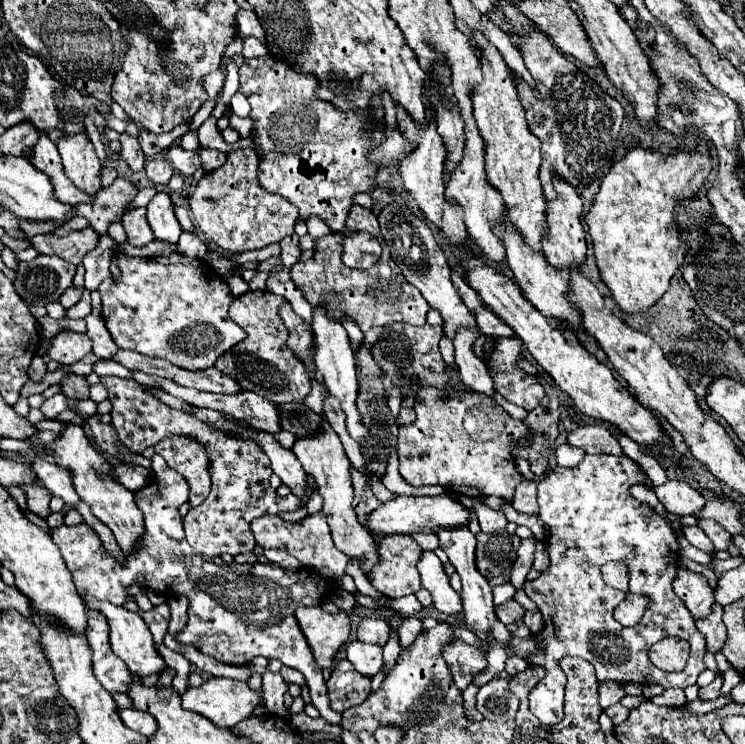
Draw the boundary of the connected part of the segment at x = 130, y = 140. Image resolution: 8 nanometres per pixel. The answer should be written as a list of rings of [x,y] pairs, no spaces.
[[[121,134],[119,136],[119,142],[121,142],[121,158],[129,164],[129,168],[135,170],[135,172],[143,170],[145,154],[143,154],[137,138],[135,136],[129,136],[129,134]]]

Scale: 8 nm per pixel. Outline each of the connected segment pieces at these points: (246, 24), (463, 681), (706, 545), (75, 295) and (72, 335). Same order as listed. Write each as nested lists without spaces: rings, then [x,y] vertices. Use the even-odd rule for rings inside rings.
[[[241,10],[239,16],[237,16],[237,26],[239,26],[239,36],[245,40],[245,38],[257,38],[259,42],[265,44],[265,28],[261,26],[259,18],[255,12],[251,10]]]
[[[461,640],[453,642],[453,646],[445,646],[445,662],[449,662],[449,670],[459,690],[465,690],[487,666],[485,654]]]
[[[683,526],[683,534],[689,540],[689,544],[693,544],[695,548],[699,548],[703,552],[713,552],[711,540],[707,538],[707,534],[699,526]]]
[[[75,286],[67,288],[67,290],[61,294],[61,298],[59,298],[61,306],[75,306],[75,304],[79,302],[79,298],[81,298],[81,292],[83,292],[83,288],[75,288]]]
[[[59,332],[53,342],[51,342],[51,350],[49,356],[53,360],[57,360],[59,364],[75,364],[77,360],[81,360],[87,352],[91,352],[93,342],[87,334],[79,334],[79,332]]]

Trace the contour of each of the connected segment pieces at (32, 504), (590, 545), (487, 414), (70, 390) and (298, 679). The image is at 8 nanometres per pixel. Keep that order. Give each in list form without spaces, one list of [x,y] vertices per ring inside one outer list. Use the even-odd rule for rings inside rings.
[[[35,484],[35,486],[21,486],[25,492],[27,492],[27,506],[29,506],[29,510],[31,512],[35,512],[35,514],[39,514],[41,518],[47,518],[49,514],[51,514],[51,510],[49,510],[49,490],[45,490],[45,488],[41,488],[39,484]]]
[[[585,456],[585,460],[567,470],[557,466],[547,478],[539,480],[537,484],[537,500],[539,500],[539,516],[549,528],[549,538],[547,538],[547,554],[549,554],[549,568],[537,578],[525,584],[525,594],[539,606],[545,628],[541,632],[541,644],[545,646],[543,654],[535,654],[535,644],[533,638],[519,640],[511,638],[509,648],[513,646],[513,652],[521,658],[529,658],[533,664],[539,664],[545,668],[545,678],[539,682],[539,686],[531,692],[529,700],[529,710],[539,718],[541,724],[557,724],[563,720],[564,711],[564,688],[565,672],[561,670],[559,662],[565,656],[579,656],[589,660],[595,666],[599,682],[605,680],[615,680],[619,684],[625,682],[637,682],[637,684],[659,684],[663,688],[687,688],[697,682],[697,676],[705,670],[703,664],[703,654],[705,654],[705,638],[699,634],[695,628],[695,620],[689,614],[689,610],[683,606],[683,602],[673,594],[671,582],[677,576],[677,552],[673,548],[679,548],[677,534],[671,530],[665,518],[661,518],[651,506],[635,500],[629,492],[629,488],[637,482],[645,482],[645,476],[637,468],[633,460],[627,456]],[[607,562],[623,562],[629,570],[629,592],[631,594],[645,594],[649,596],[647,610],[643,618],[633,626],[625,628],[613,618],[615,606],[623,600],[623,592],[607,586],[601,578],[601,566]],[[668,636],[679,636],[691,642],[691,656],[681,672],[663,672],[655,668],[649,659],[649,649],[657,640]]]
[[[447,366],[445,372],[449,376],[449,390],[437,390],[433,386],[421,388],[415,400],[417,404],[413,406],[417,410],[417,422],[399,426],[397,456],[401,476],[411,486],[439,484],[459,496],[499,496],[511,502],[517,484],[533,482],[519,472],[513,454],[523,446],[523,442],[533,438],[531,426],[525,420],[515,420],[509,412],[501,410],[495,398],[483,396],[469,386],[461,388],[463,382],[459,366]]]
[[[69,372],[69,374],[61,380],[59,386],[61,386],[61,392],[63,392],[65,396],[75,396],[75,398],[79,398],[79,400],[89,398],[89,384],[87,384],[87,380],[85,380],[83,376],[79,376],[79,374]]]
[[[283,666],[283,668],[281,668],[281,676],[285,678],[287,684],[297,684],[297,686],[305,684],[303,674],[301,674],[299,670],[295,670],[295,668],[287,668],[287,666]]]

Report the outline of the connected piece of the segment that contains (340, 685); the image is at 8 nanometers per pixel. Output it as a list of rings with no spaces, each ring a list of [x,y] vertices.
[[[345,658],[333,666],[333,672],[327,680],[331,708],[337,712],[345,712],[347,708],[365,702],[371,694],[371,678],[363,676],[353,668],[353,664]]]

